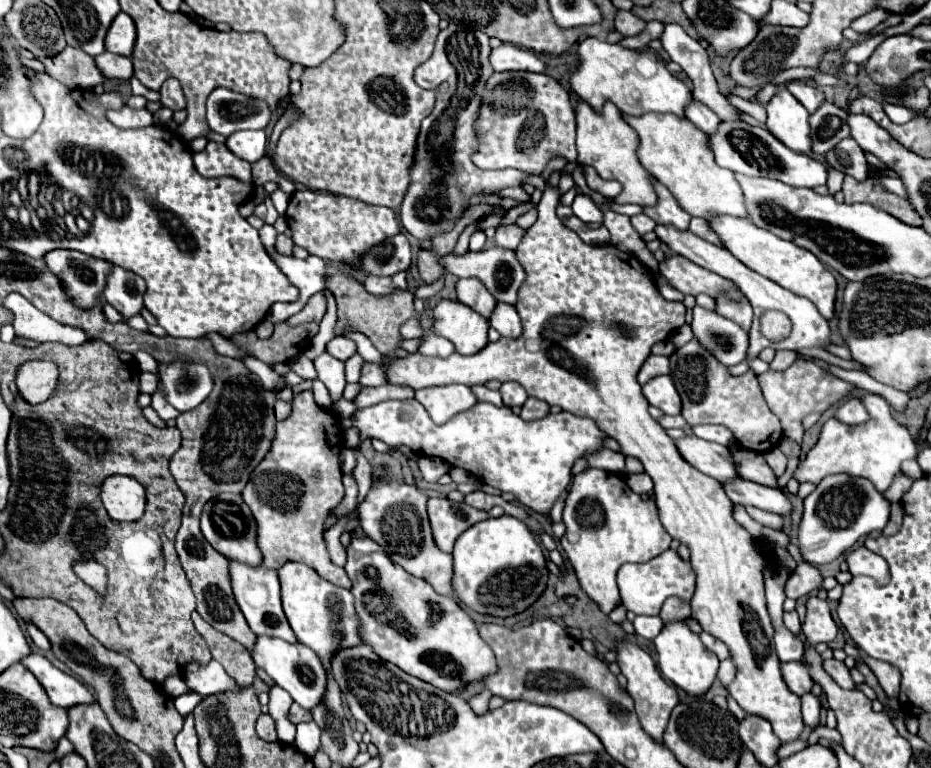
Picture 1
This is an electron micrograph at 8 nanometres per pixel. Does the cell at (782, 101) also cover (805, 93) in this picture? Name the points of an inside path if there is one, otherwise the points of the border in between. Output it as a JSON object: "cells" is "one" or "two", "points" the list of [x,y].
{"cells":"two","points":[[787,89],[801,102],[810,115]]}

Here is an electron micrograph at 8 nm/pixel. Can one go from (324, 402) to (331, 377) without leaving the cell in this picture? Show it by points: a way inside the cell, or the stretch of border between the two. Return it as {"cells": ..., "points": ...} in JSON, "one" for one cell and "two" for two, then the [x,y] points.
{"cells":"two","points":[[318,379],[327,387],[328,393],[330,393],[330,397],[333,403]]}

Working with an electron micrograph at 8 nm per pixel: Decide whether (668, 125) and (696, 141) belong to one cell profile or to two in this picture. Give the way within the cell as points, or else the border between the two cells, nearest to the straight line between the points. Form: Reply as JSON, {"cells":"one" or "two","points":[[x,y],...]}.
{"cells":"one","points":[[680,133]]}

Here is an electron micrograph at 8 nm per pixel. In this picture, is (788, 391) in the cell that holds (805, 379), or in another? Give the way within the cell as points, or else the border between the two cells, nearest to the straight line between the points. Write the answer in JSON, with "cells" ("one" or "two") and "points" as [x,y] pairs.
{"cells":"one","points":[[794,383]]}

